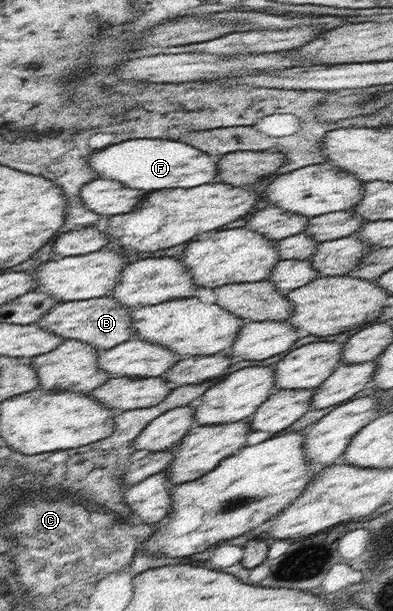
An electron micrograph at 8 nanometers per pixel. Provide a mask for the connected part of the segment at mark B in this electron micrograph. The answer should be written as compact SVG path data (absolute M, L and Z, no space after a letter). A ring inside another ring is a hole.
M108 294L90 300L58 302L37 321L37 324L42 329L47 329L50 333L63 337L64 340L87 341L101 352L115 345L120 345L130 336L136 335L129 311L130 308L120 305L113 295Z

